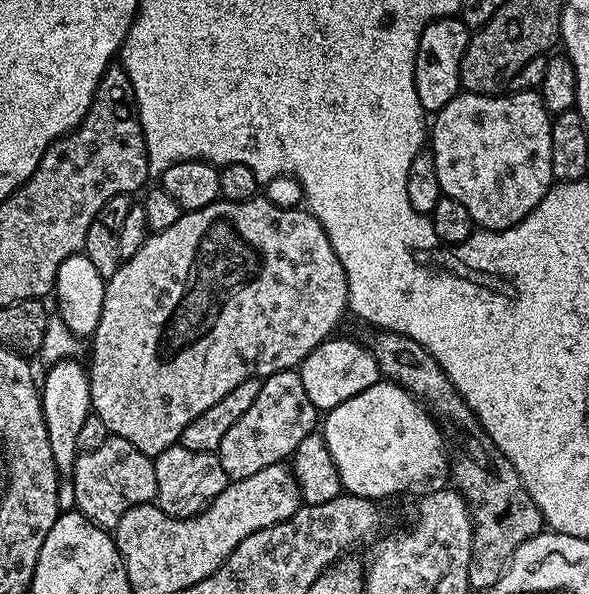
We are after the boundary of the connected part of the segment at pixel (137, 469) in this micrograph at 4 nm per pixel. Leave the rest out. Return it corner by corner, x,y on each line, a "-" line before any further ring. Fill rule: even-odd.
110,435
100,449
80,452
73,462
71,478
76,510
95,525
106,529
116,528
119,517
123,517
127,509
152,503
157,498
153,459
135,449
131,441
123,441
123,437
118,435

